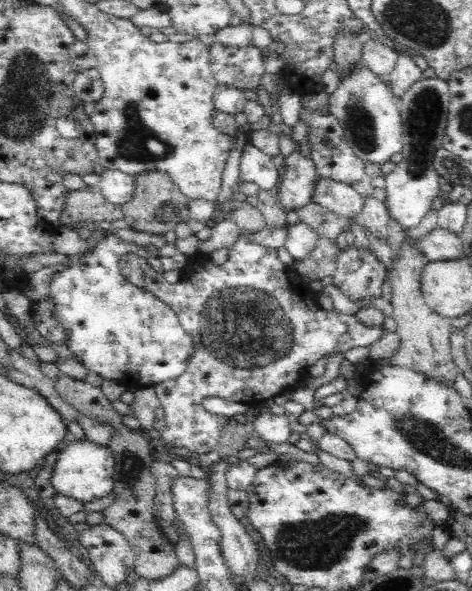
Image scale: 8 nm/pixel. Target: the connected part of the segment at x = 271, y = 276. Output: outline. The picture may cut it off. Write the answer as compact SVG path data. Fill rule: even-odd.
M240 233L238 241L228 247L228 259L221 265L213 265L208 256L204 260L202 252L183 258L181 279L173 284L168 283L162 271L155 270L143 257L126 254L119 261L121 274L126 280L168 304L177 313L181 326L193 339L195 353L185 373L177 379L157 384L153 389L166 412L163 419L166 428L161 431L162 437L174 447L185 447L199 455L216 449L218 438L229 421L228 417L214 416L206 411L202 405L204 399L220 397L254 408L267 399L297 388L302 379L308 377L309 368L322 357L330 358L341 351L346 354L348 350L369 347L384 331L382 325L364 325L355 315L347 315L335 309L324 310L316 302L316 296L311 298L311 308L307 309L298 293L306 291L308 283L304 282L296 270L278 259L276 249L249 241L250 234L252 233Z

